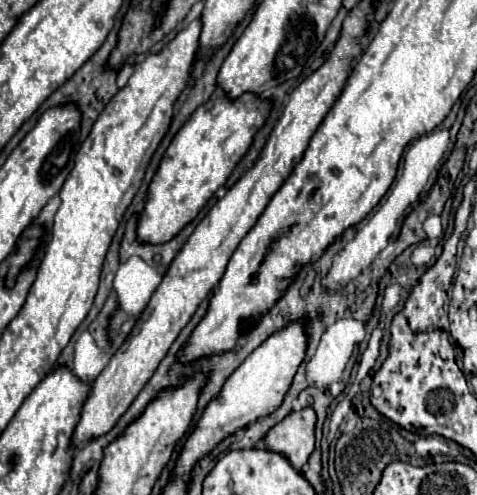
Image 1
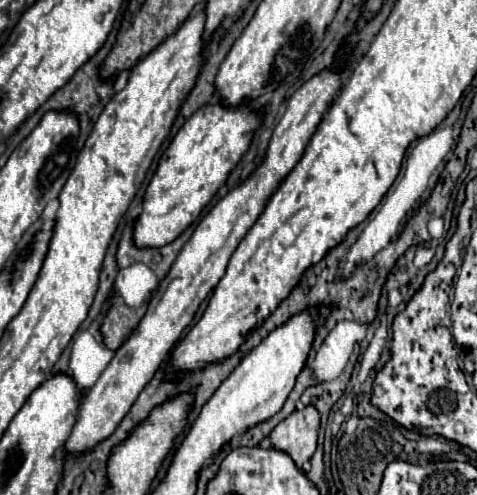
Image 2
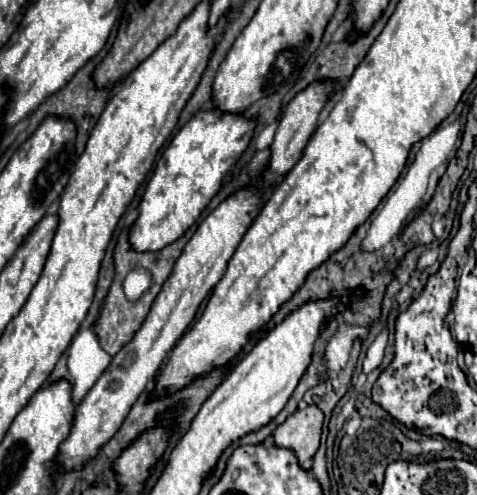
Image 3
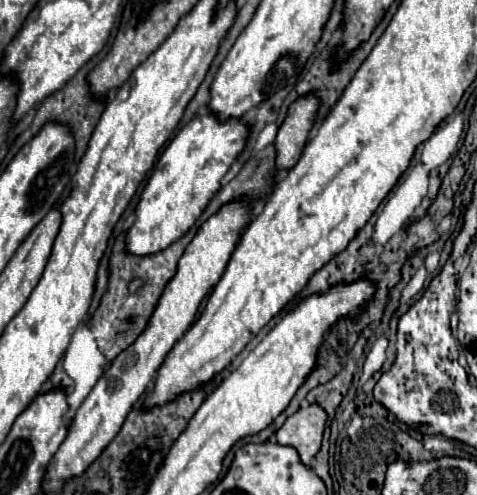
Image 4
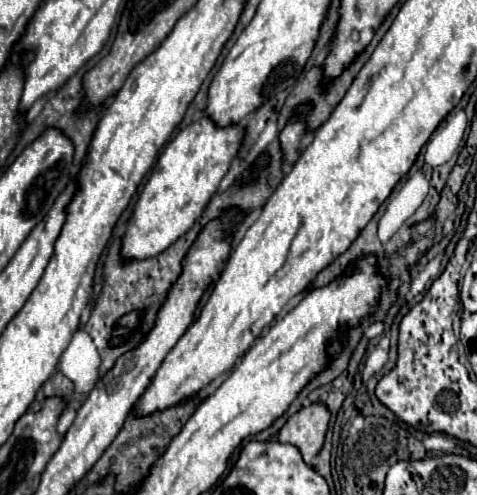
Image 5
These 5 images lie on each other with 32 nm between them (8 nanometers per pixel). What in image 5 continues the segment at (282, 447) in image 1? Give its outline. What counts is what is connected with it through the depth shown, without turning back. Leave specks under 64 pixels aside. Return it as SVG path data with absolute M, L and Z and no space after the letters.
M310 404L288 418L284 428L278 432L278 440L298 446L304 460L312 464L312 460L324 446L328 424L330 424L328 408L324 408L324 404Z

